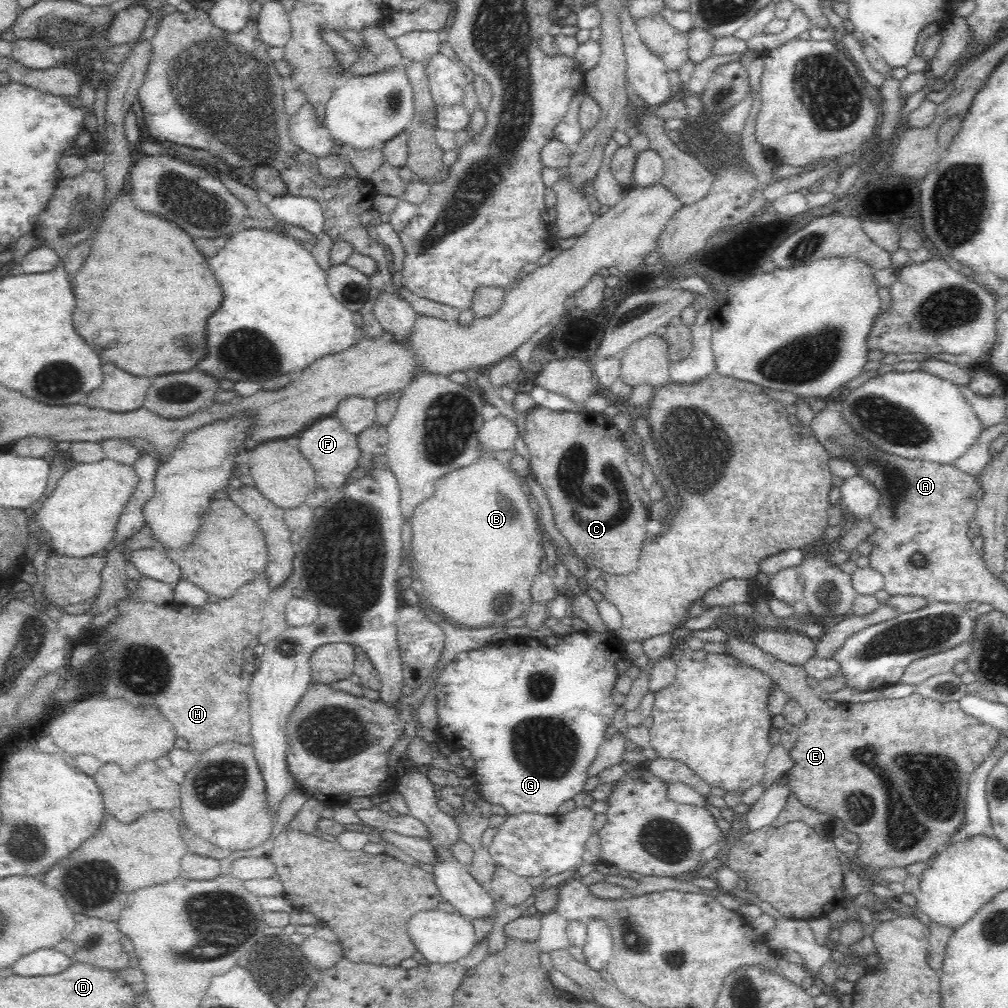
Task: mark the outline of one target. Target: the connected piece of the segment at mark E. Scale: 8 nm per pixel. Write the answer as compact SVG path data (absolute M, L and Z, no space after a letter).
M730 638L725 642L725 650L729 655L736 657L741 663L748 666L760 669L764 673L768 673L772 680L777 683L780 690L786 693L790 700L794 700L801 708L805 710L806 718L798 727L797 742L789 751L790 758L795 762L782 777L787 782L789 791L797 796L797 799L806 808L830 814L841 819L844 823L845 830L855 832L860 837L860 847L851 859L856 861L859 868L865 866L867 875L870 875L874 870L880 868L894 868L894 866L902 867L910 866L910 864L919 863L928 860L934 852L941 850L944 844L955 836L958 828L963 823L965 817L966 806L966 790L968 790L968 776L977 766L980 766L984 759L996 748L998 739L1001 737L1000 731L968 713L964 712L959 706L959 702L939 702L923 698L920 694L914 692L904 698L894 700L872 700L872 702L864 702L858 704L839 704L836 708L830 708L825 704L819 696L819 690L810 688L806 681L806 671L802 665L786 664L778 660L775 656L764 652L761 648L754 646L750 642L739 640L738 638Z

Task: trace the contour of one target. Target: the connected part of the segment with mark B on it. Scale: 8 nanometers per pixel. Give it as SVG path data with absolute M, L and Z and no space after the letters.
M480 457L470 466L464 466L448 472L448 474L435 480L435 491L431 497L420 502L414 509L413 515L410 518L412 528L411 541L411 561L414 565L413 576L421 581L423 594L426 597L427 604L435 609L438 613L452 620L452 624L463 629L482 629L490 626L502 627L507 621L513 621L523 617L533 604L531 598L531 587L535 576L538 576L539 566L544 555L542 543L548 539L547 533L543 527L538 528L535 514L528 505L528 498L524 496L522 491L521 480L516 474L510 471L506 465L492 457Z

